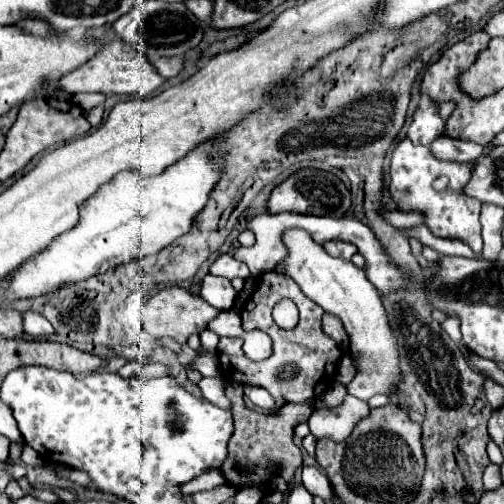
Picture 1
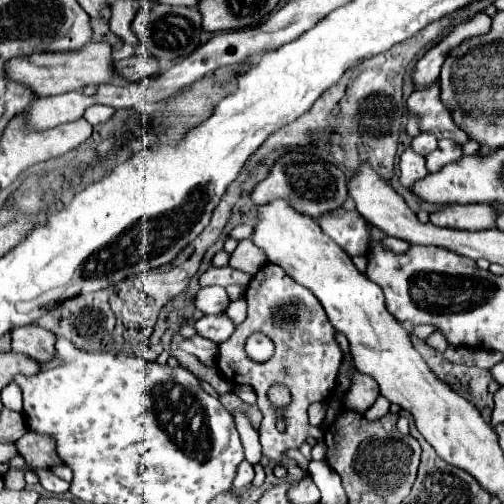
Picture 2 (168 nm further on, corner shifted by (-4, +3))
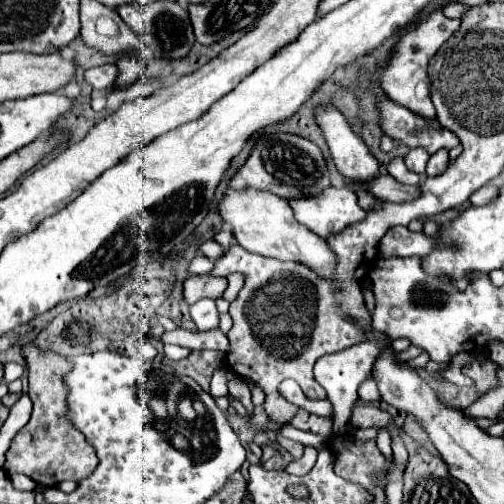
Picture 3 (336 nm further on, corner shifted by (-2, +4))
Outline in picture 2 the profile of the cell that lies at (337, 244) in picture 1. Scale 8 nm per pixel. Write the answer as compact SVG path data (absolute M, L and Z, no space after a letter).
M331 211L321 219L321 229L351 257L367 251L367 223L357 211Z

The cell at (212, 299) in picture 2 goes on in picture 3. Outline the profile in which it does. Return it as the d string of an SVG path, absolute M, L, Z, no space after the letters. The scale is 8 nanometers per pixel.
M207 298L199 300L189 310L191 310L191 318L199 332L207 332L219 326L219 314L215 308L215 300L207 300Z

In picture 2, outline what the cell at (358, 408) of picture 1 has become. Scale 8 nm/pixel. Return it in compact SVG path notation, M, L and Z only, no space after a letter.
M377 397L375 403L367 409L365 417L367 417L367 419L379 419L379 417L383 417L385 413L389 413L389 405L391 405L391 403L389 403L385 397Z

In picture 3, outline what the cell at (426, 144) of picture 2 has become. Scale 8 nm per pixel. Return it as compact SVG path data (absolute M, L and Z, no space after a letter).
M413 148L413 150L405 156L407 168L413 170L413 172L417 172L417 174L423 174L423 172L425 172L427 160L429 160L429 154L427 154L423 148Z

